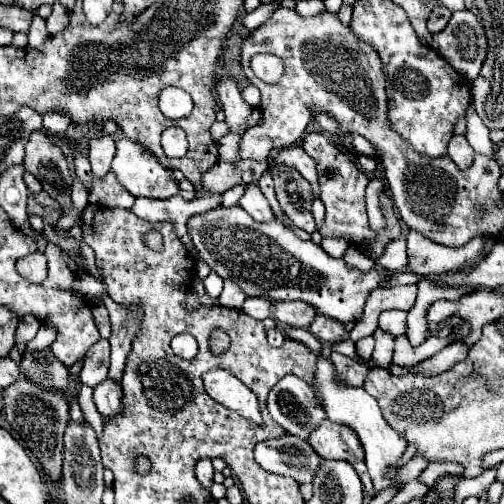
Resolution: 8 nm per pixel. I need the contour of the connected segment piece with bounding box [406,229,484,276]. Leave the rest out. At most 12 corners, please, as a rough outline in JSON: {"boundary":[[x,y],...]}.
{"boundary":[[410,229],[408,270],[456,272],[480,256],[482,238],[460,248],[442,246]]}

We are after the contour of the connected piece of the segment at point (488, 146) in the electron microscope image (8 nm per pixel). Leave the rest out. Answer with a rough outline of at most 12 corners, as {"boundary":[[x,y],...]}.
{"boundary":[[470,106],[466,140],[488,158],[496,158],[488,128]]}

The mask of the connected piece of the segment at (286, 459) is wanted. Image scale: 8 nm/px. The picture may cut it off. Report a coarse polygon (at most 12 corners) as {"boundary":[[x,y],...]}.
{"boundary":[[292,434],[256,444],[264,470],[312,482],[320,456]]}

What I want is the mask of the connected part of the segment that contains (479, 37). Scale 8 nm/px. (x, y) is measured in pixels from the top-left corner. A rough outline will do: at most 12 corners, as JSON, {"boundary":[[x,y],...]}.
{"boundary":[[454,12],[434,34],[454,70],[474,80],[486,34],[474,12]]}

